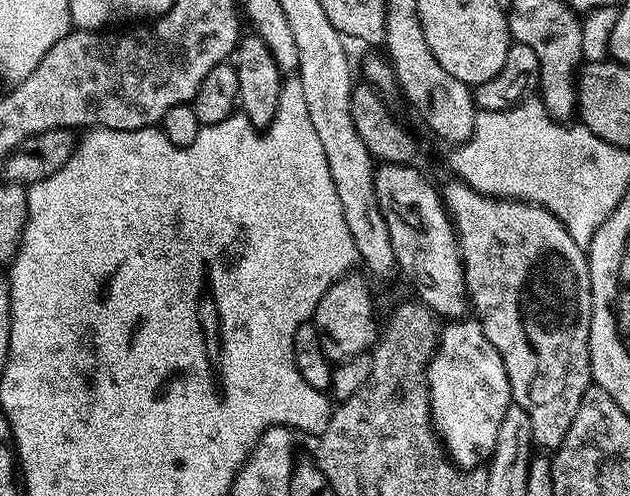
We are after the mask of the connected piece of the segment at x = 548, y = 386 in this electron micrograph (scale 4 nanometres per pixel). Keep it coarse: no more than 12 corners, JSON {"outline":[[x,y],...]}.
{"outline":[[440,196],[542,451],[592,384],[587,250],[541,205]]}

